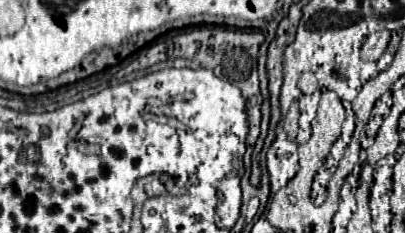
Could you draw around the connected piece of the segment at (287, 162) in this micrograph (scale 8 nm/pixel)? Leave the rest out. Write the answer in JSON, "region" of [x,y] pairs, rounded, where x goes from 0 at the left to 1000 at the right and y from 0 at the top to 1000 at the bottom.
{"region":[[[748,524],[748,541],[738,541],[738,575],[728,601],[709,592],[709,567],[699,541],[684,549],[684,601],[674,609],[674,627],[659,652],[659,730],[669,755],[669,824],[694,815],[699,798],[709,798],[719,781],[719,764],[728,764],[733,721],[738,721],[738,618],[758,609],[758,592],[768,584],[768,558],[758,558],[758,524]]]}

